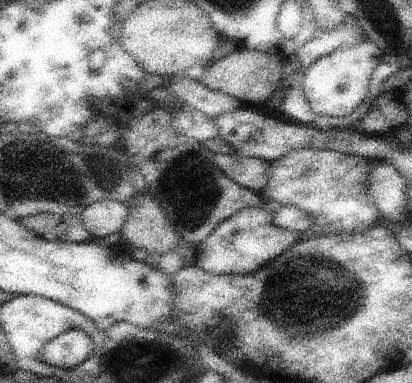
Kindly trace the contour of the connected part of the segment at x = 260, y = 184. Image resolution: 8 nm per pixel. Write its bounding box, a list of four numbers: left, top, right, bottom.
[214,153,271,194]

